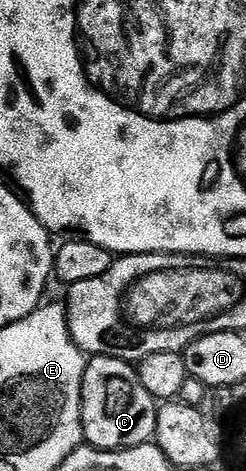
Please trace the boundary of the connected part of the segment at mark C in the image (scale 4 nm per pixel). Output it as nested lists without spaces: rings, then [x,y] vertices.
[[[90,356],[85,362],[83,387],[81,388],[81,431],[84,440],[95,449],[134,449],[148,445],[157,436],[157,410],[159,402],[143,387],[136,368],[118,357]]]

